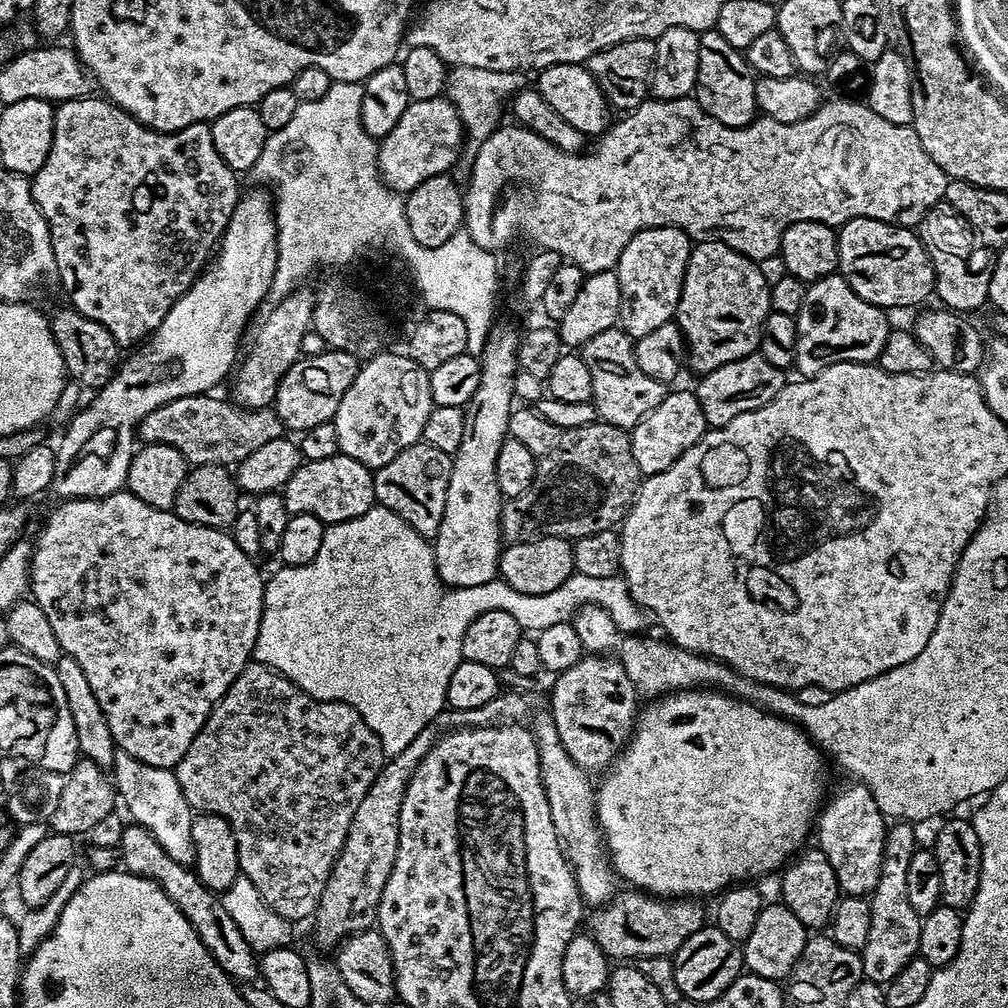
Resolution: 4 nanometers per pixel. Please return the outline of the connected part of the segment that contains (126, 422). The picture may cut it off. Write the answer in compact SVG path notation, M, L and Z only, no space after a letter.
M256 188L253 192L245 191L240 197L240 201L236 203L236 209L234 214L230 218L230 222L226 226L224 236L220 239L218 245L218 251L215 253L214 259L205 267L204 271L201 272L200 277L192 283L190 290L186 290L186 294L182 294L182 298L178 298L178 302L174 302L174 306L170 306L170 310L166 314L166 318L162 318L160 325L156 327L155 332L152 333L151 337L145 339L143 343L135 349L136 352L132 357L125 359L121 363L120 367L117 368L116 373L110 378L110 382L106 382L106 386L102 386L95 393L96 396L92 400L92 404L85 403L83 407L79 409L67 421L66 427L68 429L64 432L64 437L61 438L60 444L55 445L56 449L56 479L54 481L55 487L61 488L65 493L63 494L68 498L83 498L91 496L93 494L104 494L109 491L110 485L108 480L112 483L111 487L116 490L123 489L125 487L128 478L128 467L132 461L134 455L134 447L132 448L132 436L134 440L134 433L137 431L141 421L144 420L146 414L150 414L154 410L158 410L158 406L162 406L166 402L170 402L174 398L186 398L187 396L202 396L213 391L212 388L215 384L220 384L224 380L224 375L233 368L237 363L236 360L236 343L240 340L240 335L244 332L244 327L248 324L248 319L256 312L256 307L261 303L265 303L268 287L272 284L274 278L274 270L276 269L276 214L274 211L274 196L271 191L263 192L262 189Z

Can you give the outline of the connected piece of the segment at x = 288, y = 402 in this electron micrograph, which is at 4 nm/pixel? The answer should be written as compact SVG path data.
M337 348L323 351L296 360L276 388L274 411L289 433L302 434L322 422L332 421L336 417L338 402L342 402L346 390L350 390L350 382L354 382L358 374L361 361L357 357Z

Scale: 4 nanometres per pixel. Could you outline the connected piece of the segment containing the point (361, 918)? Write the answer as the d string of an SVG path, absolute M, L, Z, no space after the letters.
M508 690L494 697L477 709L460 711L445 710L438 713L433 723L428 724L410 742L402 753L389 757L362 798L361 805L354 812L354 819L347 831L346 842L335 860L331 873L324 884L320 901L316 906L316 940L321 949L332 950L356 932L367 932L376 924L382 890L393 870L397 857L398 834L401 826L401 806L406 786L413 772L420 765L424 755L440 739L442 730L467 730L470 728L495 728L508 726L511 720L520 720L528 712L527 695L523 691Z

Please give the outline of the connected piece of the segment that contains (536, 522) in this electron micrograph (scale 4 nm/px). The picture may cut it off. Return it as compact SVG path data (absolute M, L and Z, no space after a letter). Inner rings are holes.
M553 448L545 456L539 457L534 482L519 497L516 512L501 511L500 531L508 544L521 544L523 540L531 540L538 536L563 536L565 540L575 541L578 534L589 536L598 534L601 528L615 529L619 522L616 516L608 516L612 512L612 500L608 500L608 484L596 476L596 472L588 472L584 464L576 464L576 460L564 460L564 448Z

